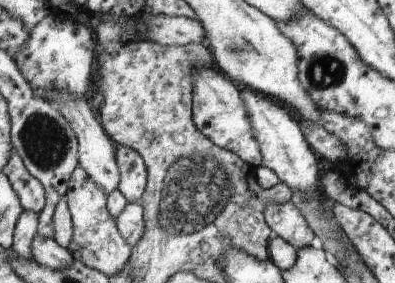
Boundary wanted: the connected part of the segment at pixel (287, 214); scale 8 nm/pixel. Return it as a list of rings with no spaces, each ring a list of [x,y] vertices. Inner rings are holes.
[[[291,200],[267,205],[266,221],[273,235],[282,237],[296,250],[309,246],[315,236],[301,210]]]

